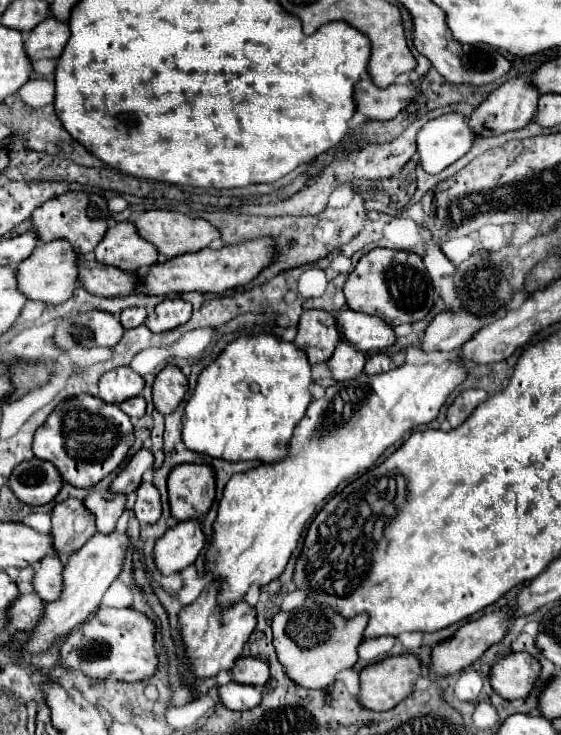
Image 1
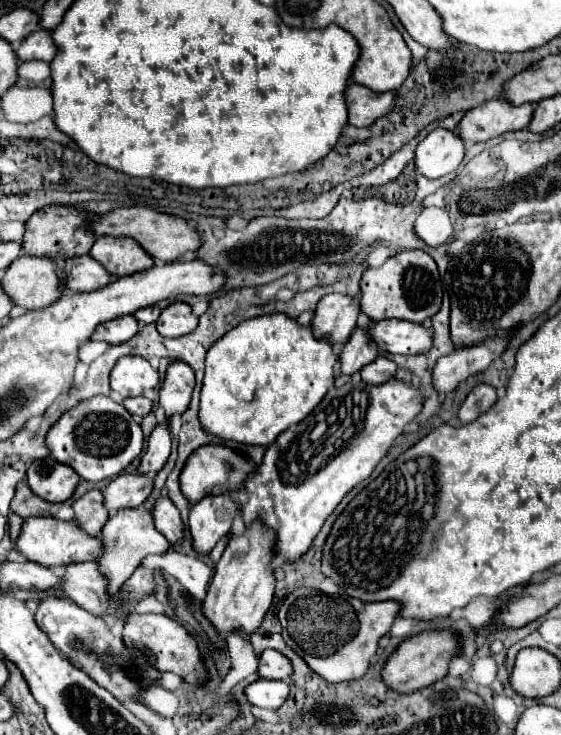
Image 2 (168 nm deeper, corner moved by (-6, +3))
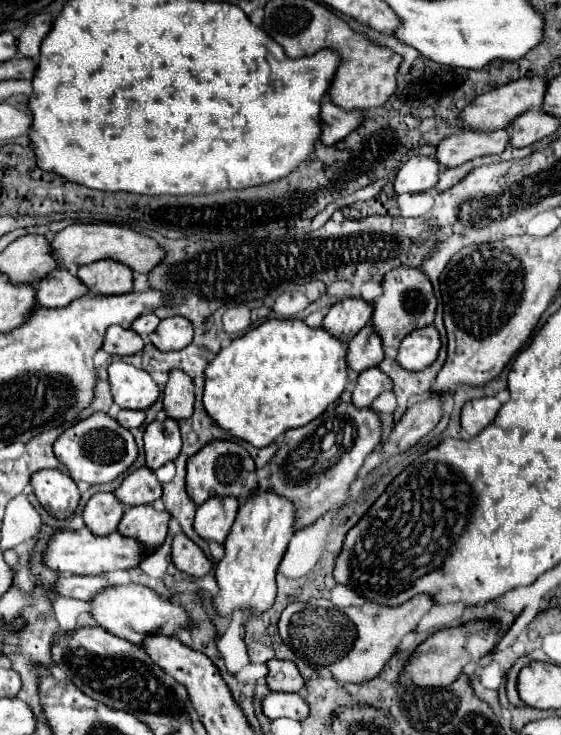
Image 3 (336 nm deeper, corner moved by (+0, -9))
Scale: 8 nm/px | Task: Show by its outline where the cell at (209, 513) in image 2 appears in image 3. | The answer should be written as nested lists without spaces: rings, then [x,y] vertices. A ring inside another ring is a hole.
[[[209,498],[197,508],[193,528],[205,542],[223,544],[225,536],[237,514],[237,500],[233,498]]]

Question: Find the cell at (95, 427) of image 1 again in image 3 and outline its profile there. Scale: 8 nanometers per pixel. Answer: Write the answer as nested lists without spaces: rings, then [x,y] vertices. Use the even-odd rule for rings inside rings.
[[[95,412],[89,418],[67,428],[53,444],[55,458],[67,468],[75,482],[107,484],[121,476],[137,458],[137,444],[129,430],[105,412]]]

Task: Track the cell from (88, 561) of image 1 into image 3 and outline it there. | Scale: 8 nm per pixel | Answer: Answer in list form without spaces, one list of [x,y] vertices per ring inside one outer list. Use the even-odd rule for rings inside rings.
[[[151,506],[125,508],[117,532],[121,536],[135,538],[143,548],[149,548],[149,554],[153,554],[163,546],[167,538],[169,518],[171,516],[167,512],[157,512]]]

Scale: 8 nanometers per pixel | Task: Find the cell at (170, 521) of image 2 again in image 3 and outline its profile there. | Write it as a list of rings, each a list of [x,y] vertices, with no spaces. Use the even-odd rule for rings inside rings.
[[[183,532],[175,534],[171,540],[171,560],[181,572],[189,576],[205,576],[213,570],[213,564],[205,558],[201,548],[193,544]]]

